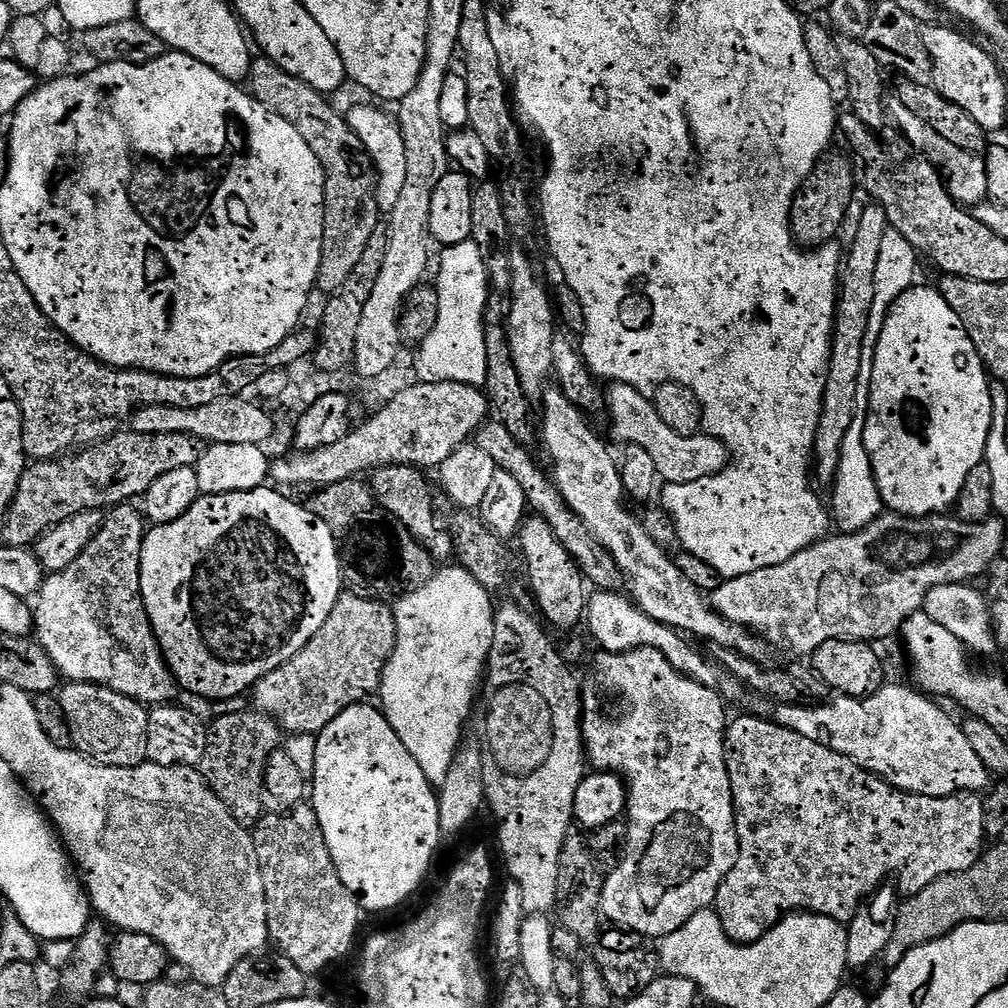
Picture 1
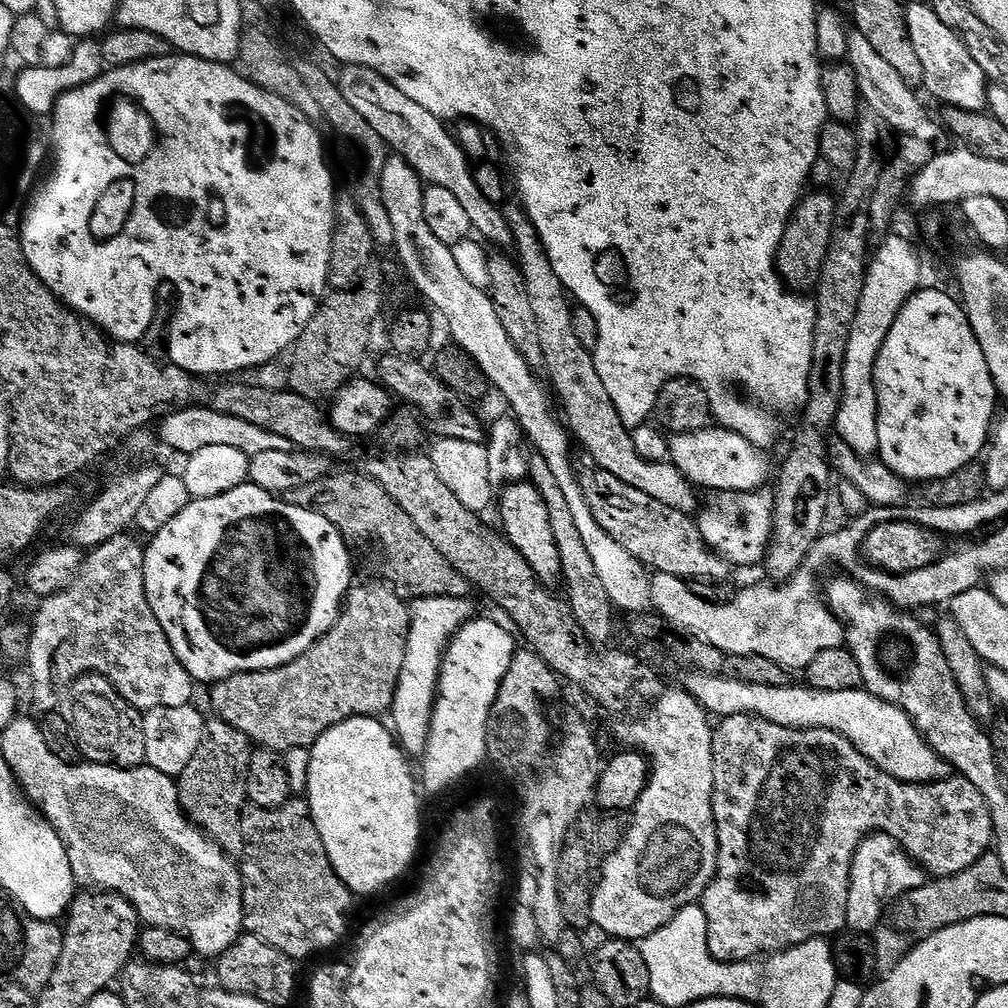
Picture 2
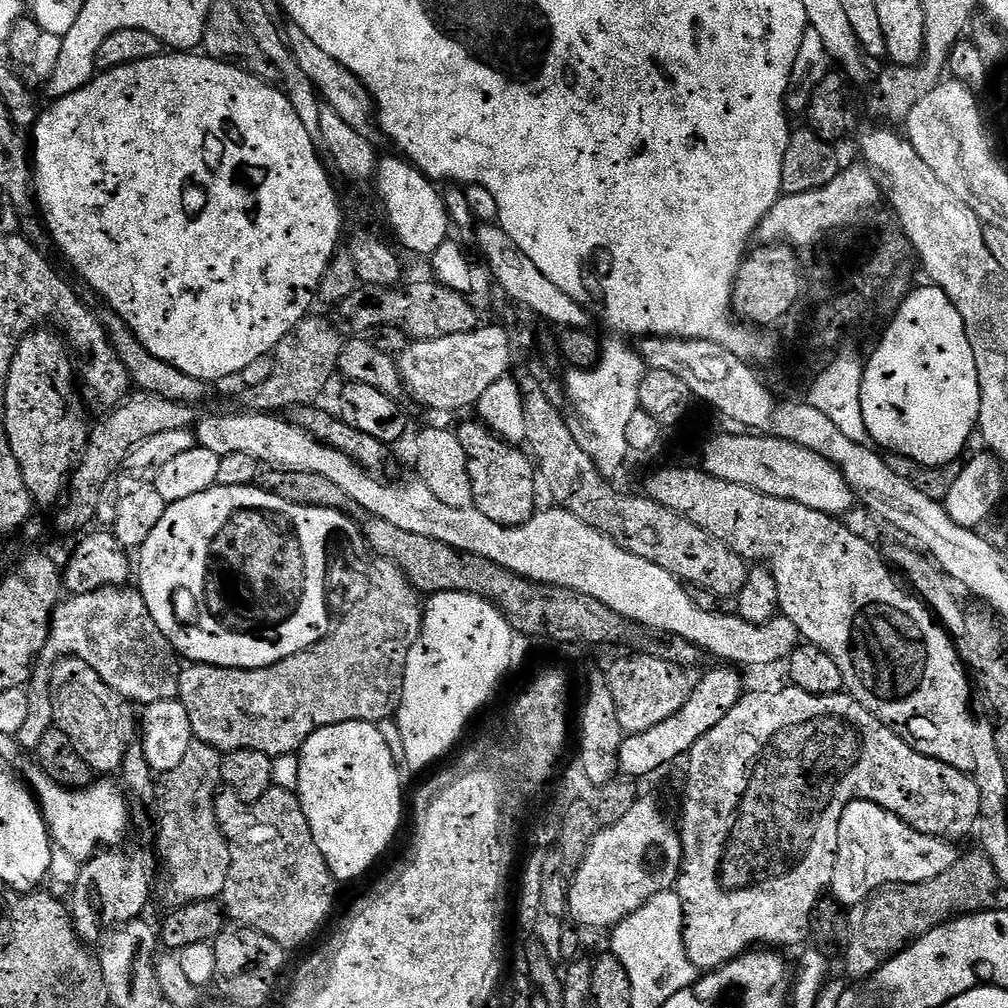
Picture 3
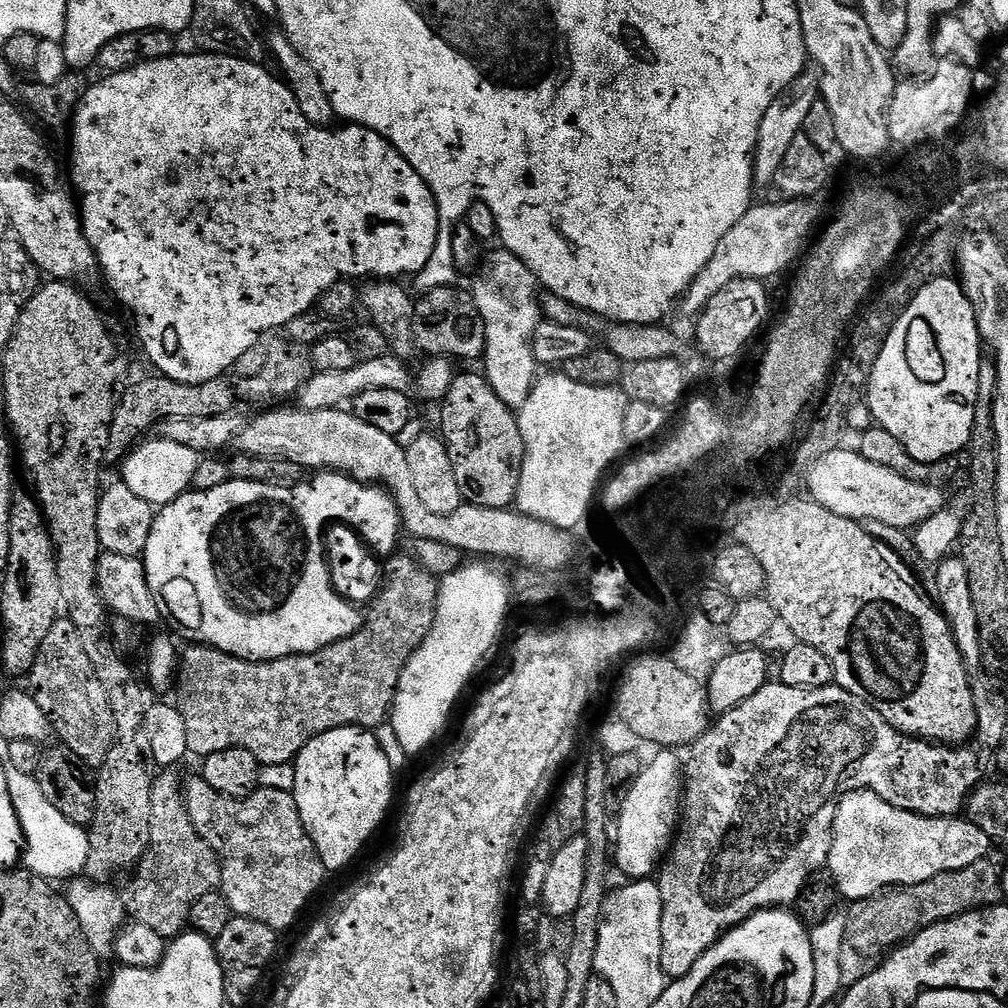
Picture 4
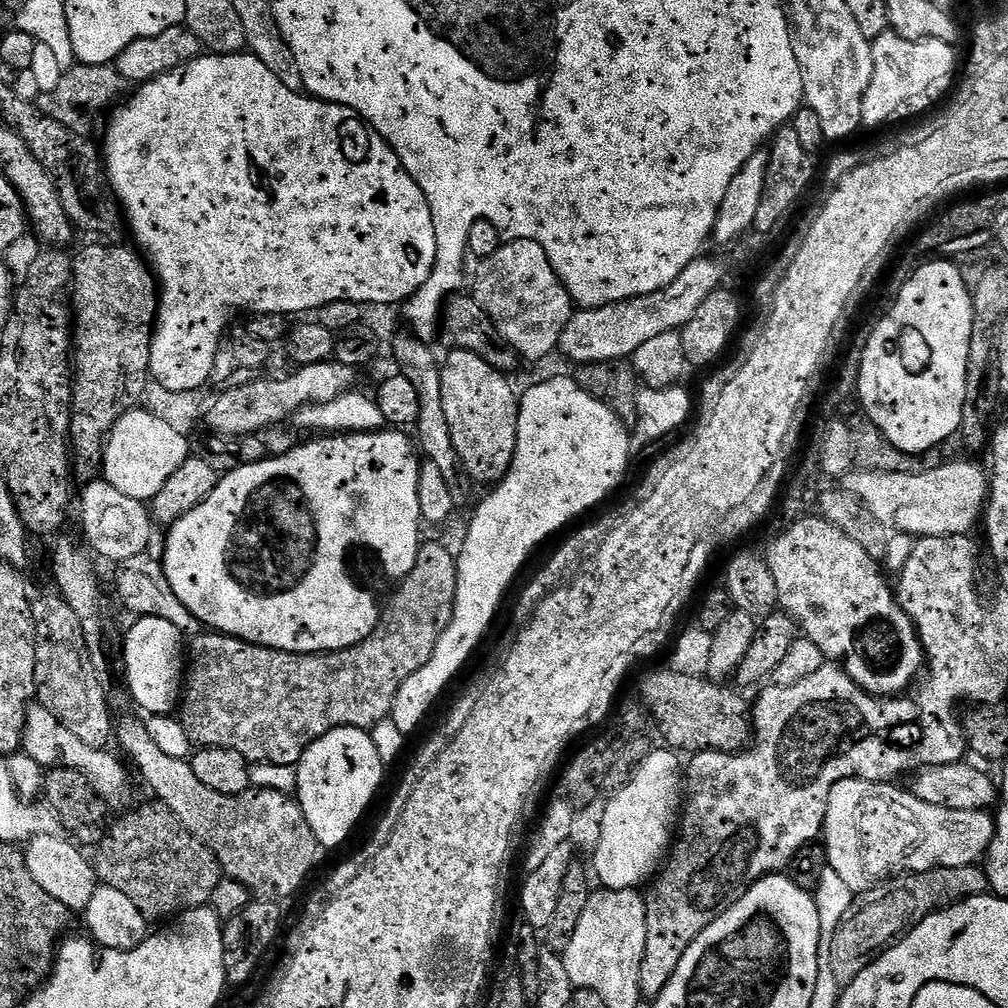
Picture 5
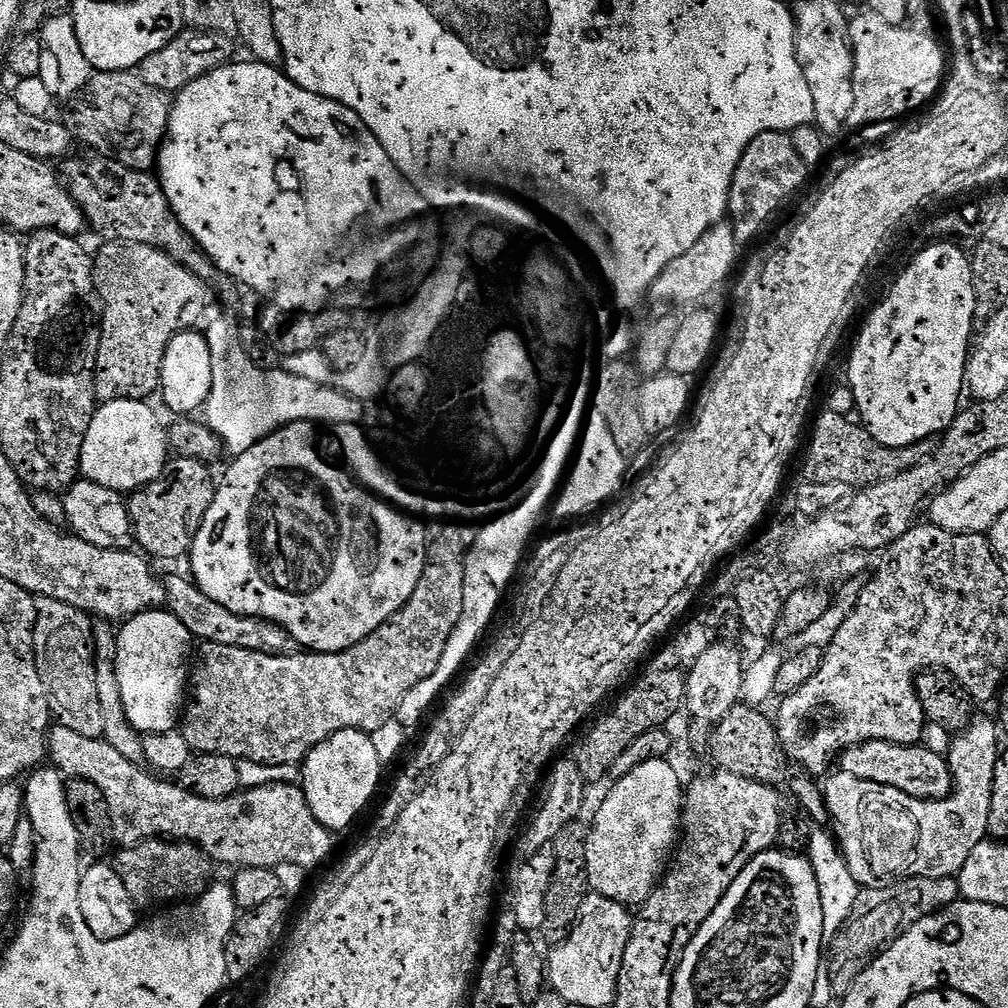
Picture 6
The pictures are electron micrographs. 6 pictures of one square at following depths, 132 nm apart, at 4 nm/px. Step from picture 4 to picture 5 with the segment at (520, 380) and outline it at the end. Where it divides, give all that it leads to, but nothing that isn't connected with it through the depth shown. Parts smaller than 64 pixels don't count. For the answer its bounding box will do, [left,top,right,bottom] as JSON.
[470,239,574,362]

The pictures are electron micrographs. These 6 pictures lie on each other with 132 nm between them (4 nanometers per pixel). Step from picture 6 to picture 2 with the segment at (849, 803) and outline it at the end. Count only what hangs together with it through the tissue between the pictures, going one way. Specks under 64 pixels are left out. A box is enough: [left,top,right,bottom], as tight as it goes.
[846,832,924,934]

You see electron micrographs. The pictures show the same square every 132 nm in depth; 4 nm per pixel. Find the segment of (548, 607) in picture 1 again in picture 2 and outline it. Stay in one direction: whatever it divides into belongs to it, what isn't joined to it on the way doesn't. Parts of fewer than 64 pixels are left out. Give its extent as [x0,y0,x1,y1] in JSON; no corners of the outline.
[498,482,563,586]

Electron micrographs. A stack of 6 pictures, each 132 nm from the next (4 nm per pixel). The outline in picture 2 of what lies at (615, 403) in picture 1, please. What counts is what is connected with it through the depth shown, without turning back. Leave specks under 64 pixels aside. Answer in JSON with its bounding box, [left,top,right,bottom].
[668,426,768,493]

